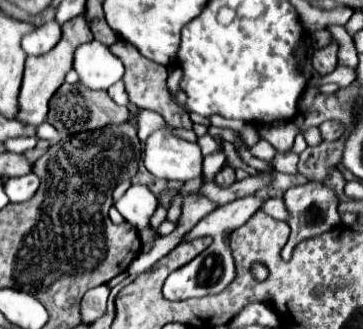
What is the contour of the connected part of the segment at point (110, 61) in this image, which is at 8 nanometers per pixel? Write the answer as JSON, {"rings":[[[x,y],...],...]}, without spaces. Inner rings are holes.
{"rings":[[[88,41],[74,53],[80,83],[90,89],[108,89],[124,75],[124,63],[100,41]]]}

